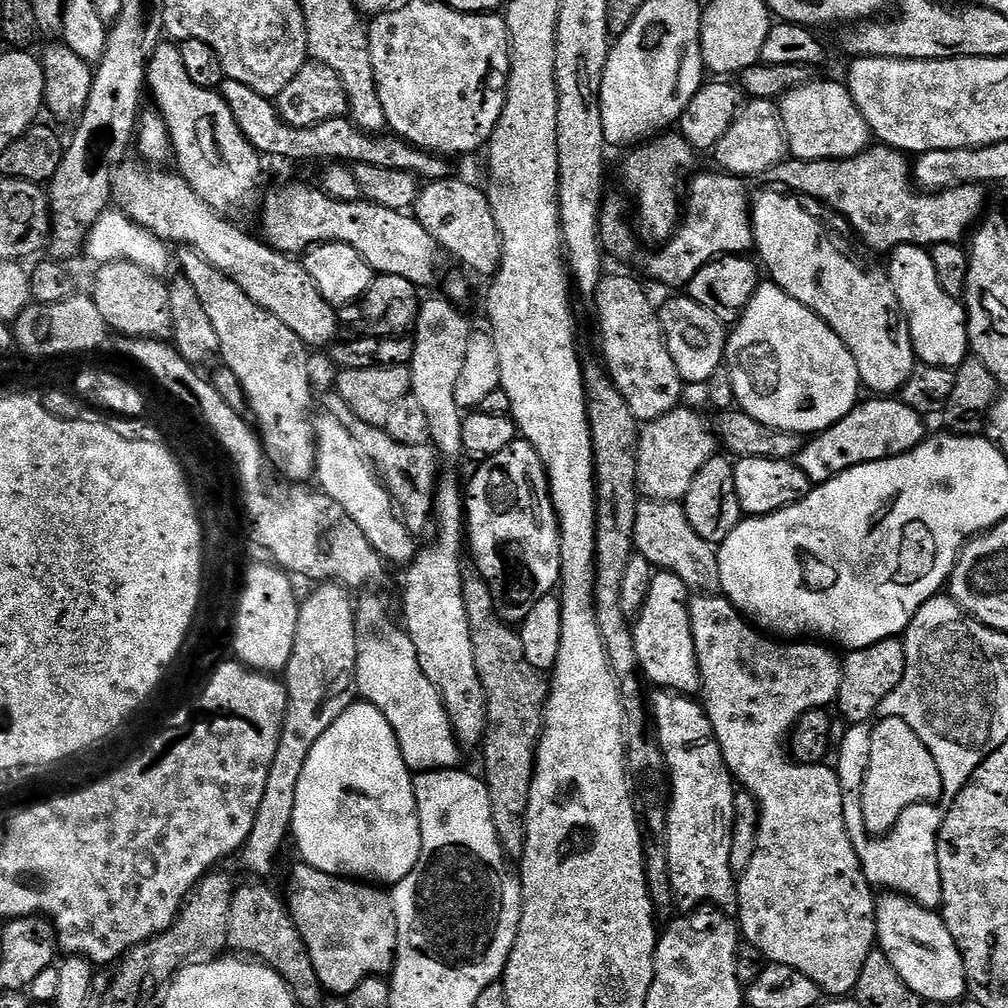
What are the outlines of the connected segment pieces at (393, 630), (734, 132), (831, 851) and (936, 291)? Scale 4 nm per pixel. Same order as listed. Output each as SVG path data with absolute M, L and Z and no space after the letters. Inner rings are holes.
M378 597L359 599L358 608L362 625L357 627L355 691L384 712L402 741L404 761L413 773L423 774L457 767L461 763L461 745L452 731L452 723L444 709L444 699L420 669L413 640L407 631L386 622L386 610ZM364 623L374 627L371 634L368 634Z
M749 99L741 107L730 130L726 130L726 134L717 142L714 155L721 164L719 167L730 176L749 178L748 176L760 176L763 172L764 175L771 173L772 169L783 164L786 159L784 123L779 107L771 100Z
M760 756L757 760L748 760L744 764L744 772L748 776L760 776L760 781L750 788L756 803L760 806L760 828L756 832L756 853L750 862L750 866L739 877L736 886L735 903L740 904L740 920L738 916L738 928L743 939L747 943L753 944L764 956L765 961L790 966L806 978L810 978L818 985L821 993L832 998L844 998L855 989L858 982L858 974L862 974L862 966L866 958L874 950L876 939L876 906L877 897L874 889L864 876L864 866L860 862L860 854L857 845L852 845L852 840L848 837L848 824L844 821L844 800L846 794L840 785L840 778L835 771L824 769L824 766L795 766L796 768L784 768L781 772L772 772L776 764L766 757Z
M903 244L891 253L892 265L886 268L886 275L892 282L896 297L900 303L901 313L912 333L912 348L916 352L917 361L935 364L941 368L956 370L970 352L968 342L968 318L966 308L957 297L946 294L938 282L938 274L934 270L932 253L927 247L919 244Z

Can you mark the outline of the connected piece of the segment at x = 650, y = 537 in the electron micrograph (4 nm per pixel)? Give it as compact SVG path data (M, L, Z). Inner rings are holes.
M653 500L645 501L637 507L634 543L635 551L640 552L652 564L657 564L658 569L665 573L681 579L693 593L696 592L716 592L720 586L720 561L718 552L711 544L707 544L704 539L689 524L685 516L683 507L676 502L657 502Z

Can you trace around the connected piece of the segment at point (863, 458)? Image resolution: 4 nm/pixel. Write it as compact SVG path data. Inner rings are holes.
M868 398L857 403L846 418L824 432L813 435L808 445L798 452L800 469L813 485L819 486L833 480L839 472L850 470L859 464L869 464L875 460L886 460L889 456L901 456L910 452L926 439L925 417L906 406L900 398Z

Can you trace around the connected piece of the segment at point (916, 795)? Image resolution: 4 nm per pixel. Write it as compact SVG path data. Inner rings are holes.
M900 716L882 718L869 731L864 783L860 787L862 820L872 836L887 835L910 806L931 803L943 795L941 772L920 736Z

